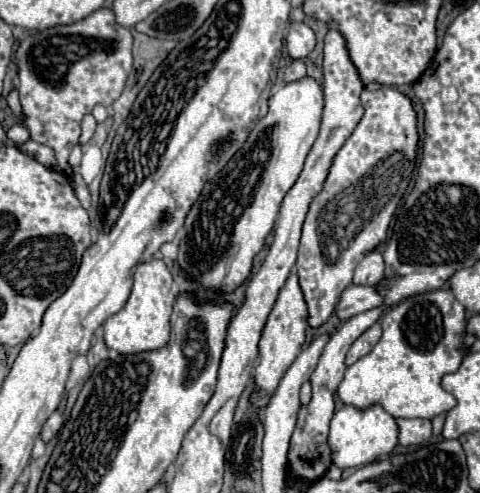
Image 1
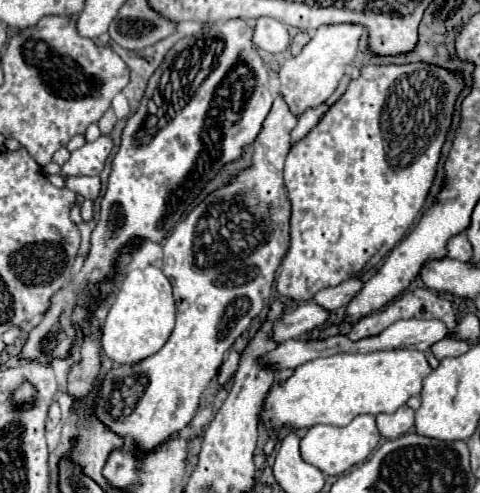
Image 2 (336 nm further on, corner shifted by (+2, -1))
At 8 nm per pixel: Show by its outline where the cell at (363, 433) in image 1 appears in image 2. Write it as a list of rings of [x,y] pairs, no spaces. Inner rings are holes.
[[[358,415],[350,425],[346,427],[332,427],[332,425],[314,425],[308,429],[308,433],[302,437],[302,457],[316,465],[326,475],[340,475],[348,471],[352,465],[362,463],[370,451],[378,445],[380,433],[376,427],[376,419],[372,415]]]

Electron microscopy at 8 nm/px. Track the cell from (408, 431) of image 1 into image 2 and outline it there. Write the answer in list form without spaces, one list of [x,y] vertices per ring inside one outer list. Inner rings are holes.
[[[404,405],[392,415],[384,415],[384,413],[376,415],[376,423],[382,437],[396,439],[414,427],[414,411],[408,405]]]

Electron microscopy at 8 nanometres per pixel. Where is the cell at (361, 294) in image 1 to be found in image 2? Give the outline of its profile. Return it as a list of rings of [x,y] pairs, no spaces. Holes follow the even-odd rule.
[[[314,301],[298,305],[294,311],[284,315],[282,321],[278,321],[274,325],[274,339],[278,343],[282,343],[282,341],[288,341],[288,339],[304,337],[308,331],[322,327],[328,321],[328,317],[330,317],[330,311],[320,307]]]

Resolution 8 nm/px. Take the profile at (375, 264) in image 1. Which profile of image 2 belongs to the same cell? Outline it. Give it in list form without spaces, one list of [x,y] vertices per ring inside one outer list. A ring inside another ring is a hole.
[[[352,277],[352,279],[346,279],[344,283],[336,285],[336,287],[326,287],[322,291],[318,291],[314,295],[314,301],[322,307],[326,307],[328,311],[334,311],[334,309],[340,309],[340,307],[346,307],[348,301],[362,289],[362,281],[358,277]]]

